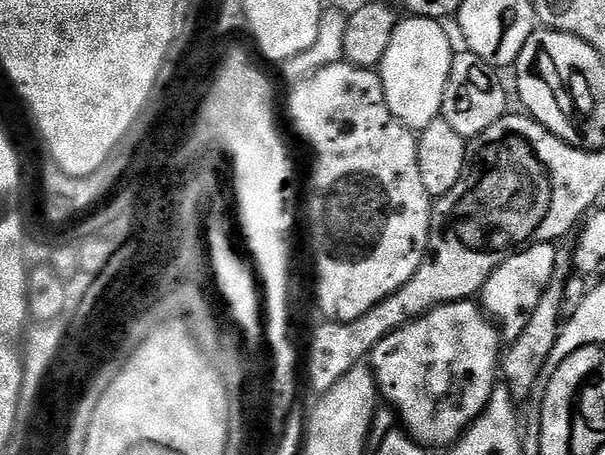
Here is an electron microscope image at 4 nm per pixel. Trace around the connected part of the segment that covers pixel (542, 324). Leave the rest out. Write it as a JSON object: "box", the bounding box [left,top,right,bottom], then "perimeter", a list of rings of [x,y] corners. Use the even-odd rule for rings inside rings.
{"box":[502,242,574,402],"perimeter":[[[564,242],[556,250],[554,274],[550,278],[550,286],[546,286],[537,309],[530,316],[530,322],[526,322],[526,330],[522,330],[522,334],[518,334],[518,338],[507,345],[502,356],[502,380],[508,389],[508,395],[512,397],[513,401],[521,402],[520,400],[526,399],[535,390],[536,383],[538,383],[538,388],[546,369],[549,367],[548,359],[554,350],[554,342],[558,342],[558,338],[562,335],[560,311],[562,310],[564,287],[573,275],[574,248],[571,243]],[[540,375],[542,375],[541,380]]]}

